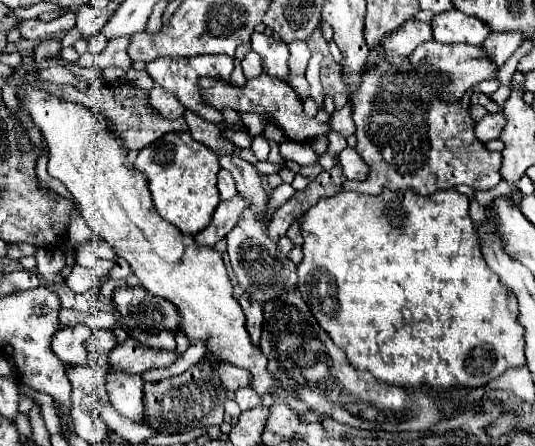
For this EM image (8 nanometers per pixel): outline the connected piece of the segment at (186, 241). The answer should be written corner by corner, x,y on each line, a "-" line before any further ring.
36,63
24,71
22,81
16,85
16,99
40,129
48,149
50,177
68,187
94,235
108,241
114,253
130,263
140,285
178,309
180,333
188,339
206,341
206,349
212,357
246,369
250,373
250,387
260,399
278,393
280,381
270,375
268,359
260,347
250,341
244,313
232,293
222,255
212,247
198,247
192,235
180,233
178,227
162,219
154,209
146,175
136,173
132,153
122,149
122,141
114,137
110,121
84,105
44,91
40,87
44,79
38,77
38,73
40,67

